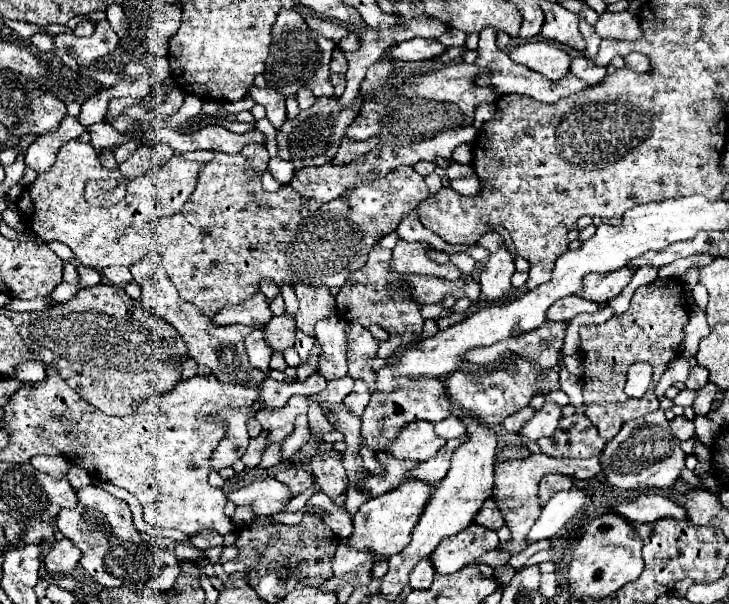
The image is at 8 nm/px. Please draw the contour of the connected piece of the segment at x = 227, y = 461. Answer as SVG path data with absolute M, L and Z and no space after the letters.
M238 408L234 412L220 412L224 420L228 420L228 432L218 448L212 452L212 470L220 472L222 468L230 468L236 460L240 460L248 448L248 432L246 420L252 418L246 408Z

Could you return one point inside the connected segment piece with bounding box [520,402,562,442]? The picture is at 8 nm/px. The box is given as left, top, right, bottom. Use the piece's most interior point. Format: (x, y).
(543, 423)

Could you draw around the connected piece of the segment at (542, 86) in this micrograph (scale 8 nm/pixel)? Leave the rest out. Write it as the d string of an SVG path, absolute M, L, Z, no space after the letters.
M484 30L482 36L480 36L478 58L476 58L474 66L482 68L482 70L480 70L480 76L476 78L476 84L480 84L480 86L488 84L488 86L492 86L492 90L496 94L514 94L516 92L516 94L524 94L524 96L530 96L530 98L534 98L538 102L548 102L548 104L560 100L562 96L568 96L568 94L574 94L574 92L580 92L580 90L586 90L588 88L588 84L582 82L580 78L576 78L572 72L568 72L558 82L552 82L552 80L540 76L538 72L532 72L532 70L528 70L528 68L524 68L520 64L514 64L508 58L508 54L504 54L496 46L496 36L494 34L496 34L496 30Z

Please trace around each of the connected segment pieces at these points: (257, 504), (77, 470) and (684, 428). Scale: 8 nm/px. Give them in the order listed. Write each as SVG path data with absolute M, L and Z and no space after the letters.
M266 478L230 492L228 500L236 506L250 508L254 516L272 516L282 512L282 508L290 502L290 496L284 484L274 478Z
M72 466L72 468L70 468L70 472L68 472L68 482L72 484L72 488L74 488L74 490L78 490L78 488L82 488L82 486L92 484L92 478L90 478L90 476L88 476L88 472L86 472L86 470L82 470L80 466Z
M676 416L672 422L670 422L670 428L672 432L676 434L678 440L688 440L694 436L694 422L684 418L684 416Z

